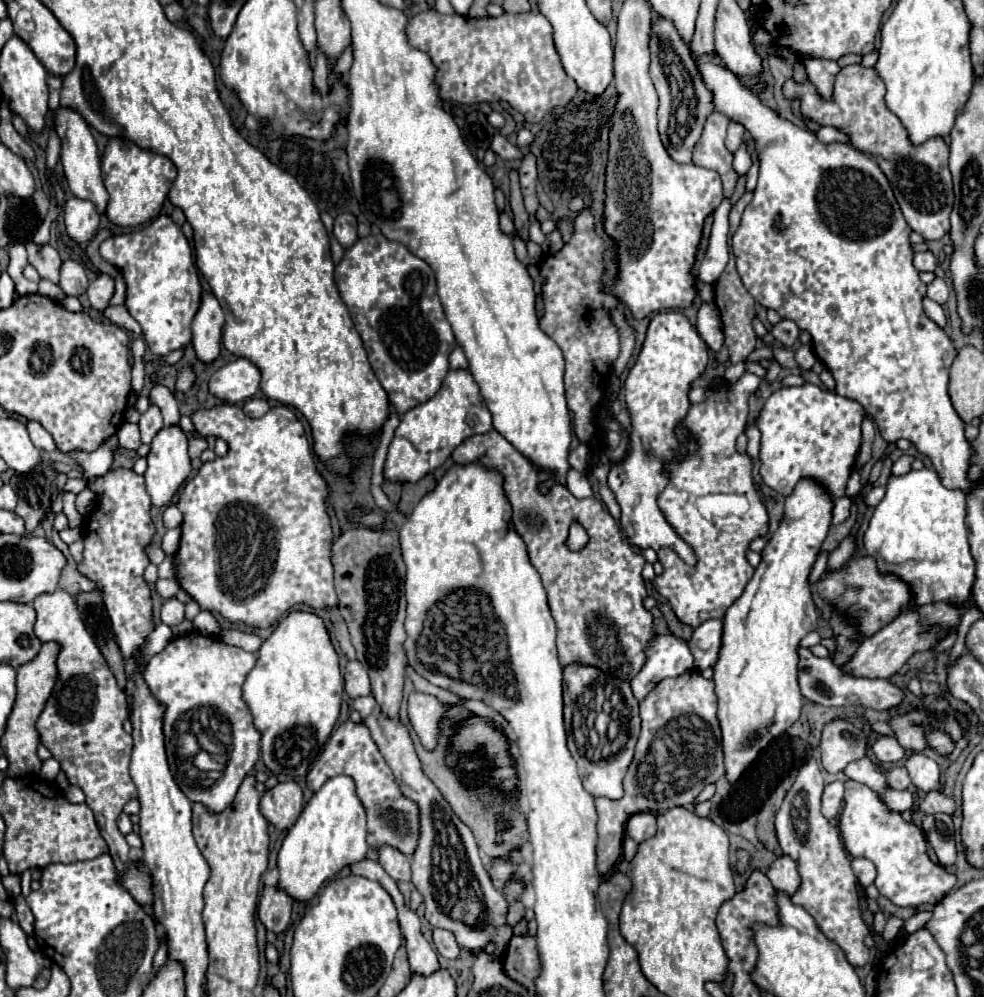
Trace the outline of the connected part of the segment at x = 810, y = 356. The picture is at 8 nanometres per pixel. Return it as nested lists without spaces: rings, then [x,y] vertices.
[[[800,346],[796,350],[796,362],[802,370],[810,370],[814,366],[814,362],[817,361],[817,357],[810,346]]]

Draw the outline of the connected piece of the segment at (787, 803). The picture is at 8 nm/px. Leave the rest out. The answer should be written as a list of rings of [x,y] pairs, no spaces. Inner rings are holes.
[[[810,760],[800,768],[794,786],[786,794],[782,808],[776,812],[778,842],[784,850],[784,854],[788,854],[798,864],[798,872],[800,872],[800,888],[790,896],[790,900],[792,900],[792,904],[802,906],[816,920],[816,926],[824,932],[824,936],[828,940],[836,942],[844,950],[848,962],[854,968],[862,968],[870,960],[870,950],[864,944],[864,938],[870,934],[870,930],[864,924],[862,914],[860,914],[856,876],[850,868],[850,858],[848,858],[844,844],[840,840],[840,832],[820,812],[822,788],[824,788],[824,778],[822,778],[816,762]],[[798,794],[804,796],[804,802],[808,808],[808,820],[806,820],[808,834],[804,838],[796,836],[796,828],[792,824],[792,814],[790,814],[792,802]]]

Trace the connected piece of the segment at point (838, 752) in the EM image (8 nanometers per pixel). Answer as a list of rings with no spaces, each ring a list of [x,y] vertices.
[[[848,720],[824,724],[820,738],[822,766],[828,772],[842,772],[852,760],[868,756],[868,738],[864,730]]]

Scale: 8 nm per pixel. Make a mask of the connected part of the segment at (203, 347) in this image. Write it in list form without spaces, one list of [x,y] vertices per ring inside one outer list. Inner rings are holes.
[[[212,294],[202,296],[200,310],[192,322],[192,346],[202,364],[212,364],[220,356],[220,338],[224,326],[224,312]]]

